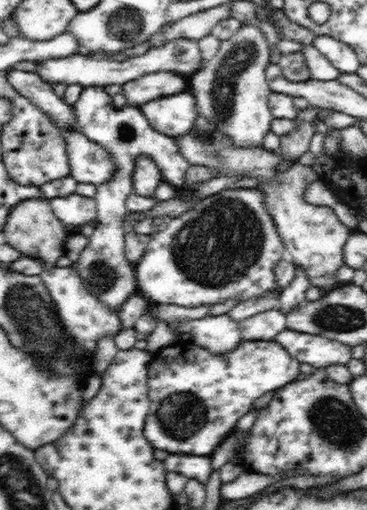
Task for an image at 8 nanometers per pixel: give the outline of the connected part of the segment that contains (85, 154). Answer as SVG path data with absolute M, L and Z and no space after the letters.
M57 126L66 144L70 176L78 183L92 183L99 186L109 180L115 171L113 159L99 145L90 141L81 132Z

